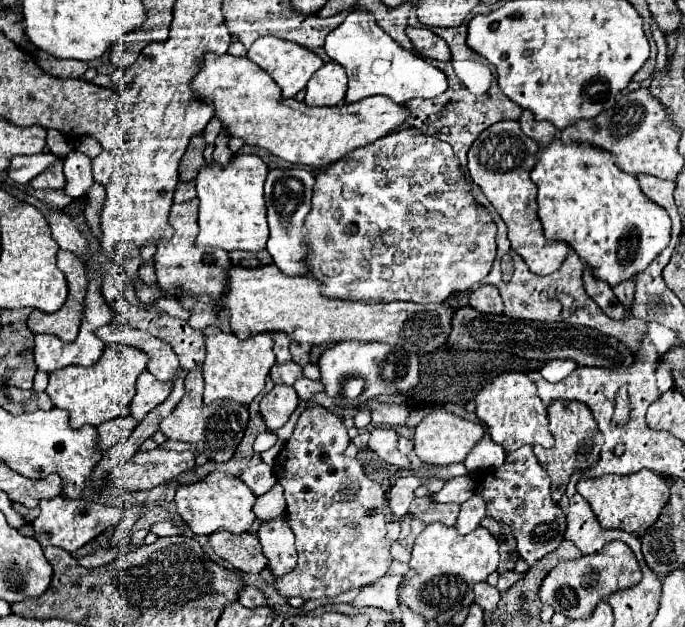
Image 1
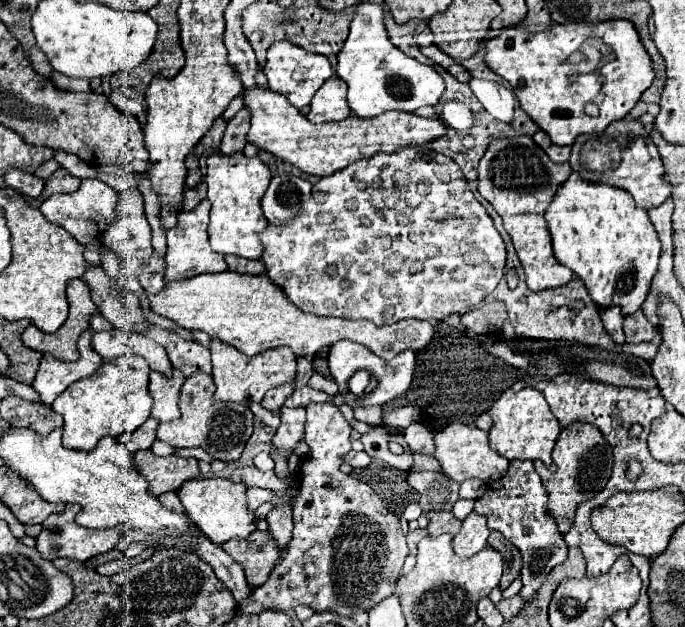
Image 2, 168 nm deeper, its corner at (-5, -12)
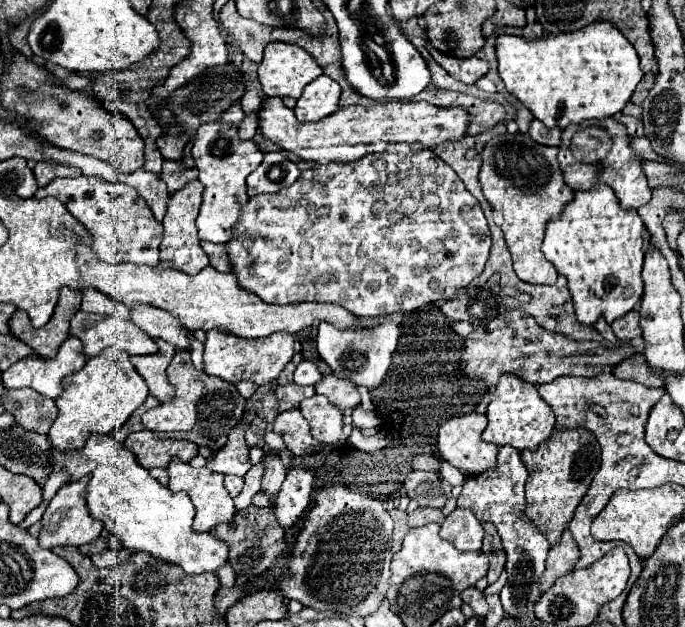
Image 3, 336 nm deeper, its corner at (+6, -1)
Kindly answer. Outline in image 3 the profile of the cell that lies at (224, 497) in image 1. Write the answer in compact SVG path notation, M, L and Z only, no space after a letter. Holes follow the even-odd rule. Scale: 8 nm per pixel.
M172 459L168 463L168 475L170 475L168 489L172 489L172 491L186 491L188 497L192 499L192 503L196 507L196 517L194 517L194 529L196 531L214 531L216 523L220 523L220 521L232 521L232 517L236 515L234 501L232 501L232 497L228 497L228 491L222 485L224 475L212 473L206 467L194 469L192 465L182 463L180 459Z

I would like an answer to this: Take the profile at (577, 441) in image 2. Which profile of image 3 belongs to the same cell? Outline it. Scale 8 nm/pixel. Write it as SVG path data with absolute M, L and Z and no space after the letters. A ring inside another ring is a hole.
M578 427L554 431L544 445L538 445L536 453L524 451L520 455L530 473L526 483L524 515L550 541L550 545L558 545L562 531L574 517L574 509L578 507L600 467L600 445L592 433L588 433L584 427Z

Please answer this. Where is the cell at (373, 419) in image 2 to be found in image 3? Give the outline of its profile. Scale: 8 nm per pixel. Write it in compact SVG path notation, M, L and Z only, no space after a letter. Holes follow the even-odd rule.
M336 375L322 377L314 387L318 395L328 397L328 401L336 405L340 411L348 411L360 405L360 395L356 387L346 379L338 379Z

